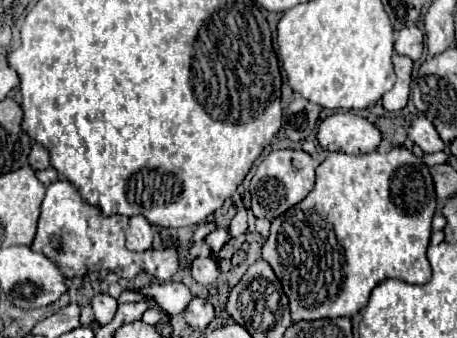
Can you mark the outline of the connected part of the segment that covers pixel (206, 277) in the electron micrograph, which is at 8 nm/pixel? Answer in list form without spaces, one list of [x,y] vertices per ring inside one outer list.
[[[194,258],[192,274],[194,274],[194,280],[200,284],[214,284],[214,280],[218,278],[218,266],[212,258]]]

